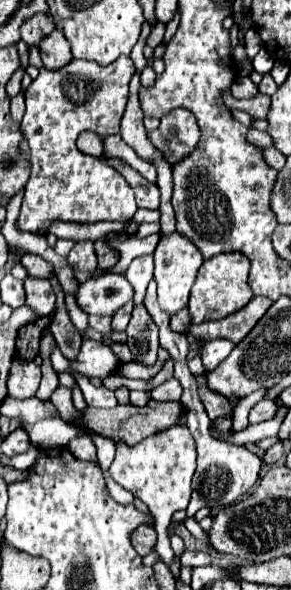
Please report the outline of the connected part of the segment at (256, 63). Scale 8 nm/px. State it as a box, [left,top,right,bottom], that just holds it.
[253,47,274,74]

